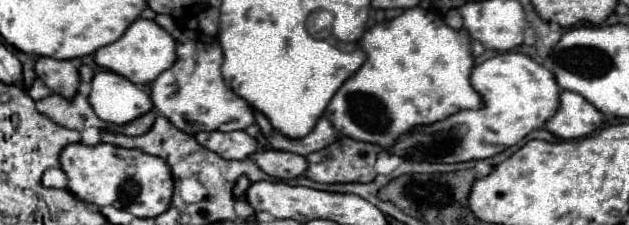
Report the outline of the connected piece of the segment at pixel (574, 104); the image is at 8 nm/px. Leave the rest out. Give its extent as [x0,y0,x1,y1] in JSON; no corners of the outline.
[545,92,603,140]

